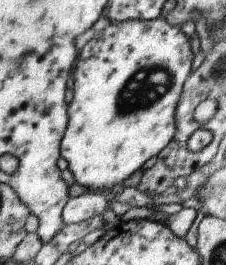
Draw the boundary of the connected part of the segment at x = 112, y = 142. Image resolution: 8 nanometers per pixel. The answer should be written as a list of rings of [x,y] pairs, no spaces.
[[[164,17],[152,19],[152,21],[120,21],[110,23],[104,30],[99,31],[84,47],[79,50],[76,67],[74,69],[74,97],[68,108],[69,120],[60,144],[61,157],[67,161],[68,169],[74,175],[76,183],[86,187],[90,191],[108,191],[108,189],[119,189],[122,181],[126,181],[134,171],[138,171],[148,159],[156,157],[162,149],[174,139],[176,135],[176,106],[182,95],[183,85],[186,78],[192,72],[192,60],[194,53],[190,45],[190,37],[186,35],[181,27],[170,25]]]

